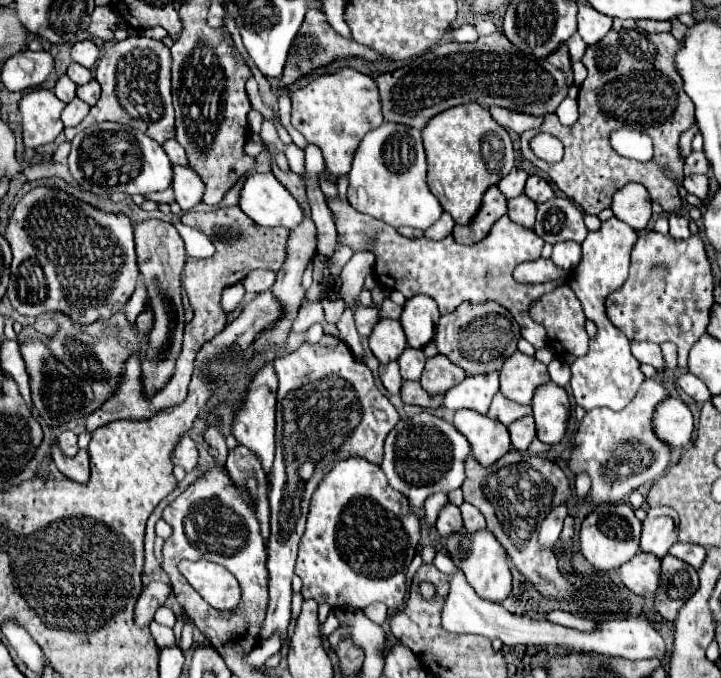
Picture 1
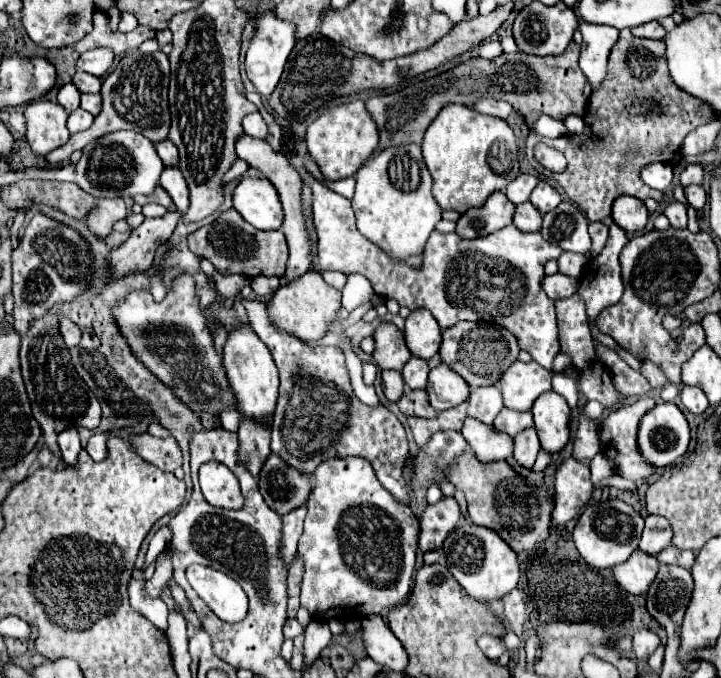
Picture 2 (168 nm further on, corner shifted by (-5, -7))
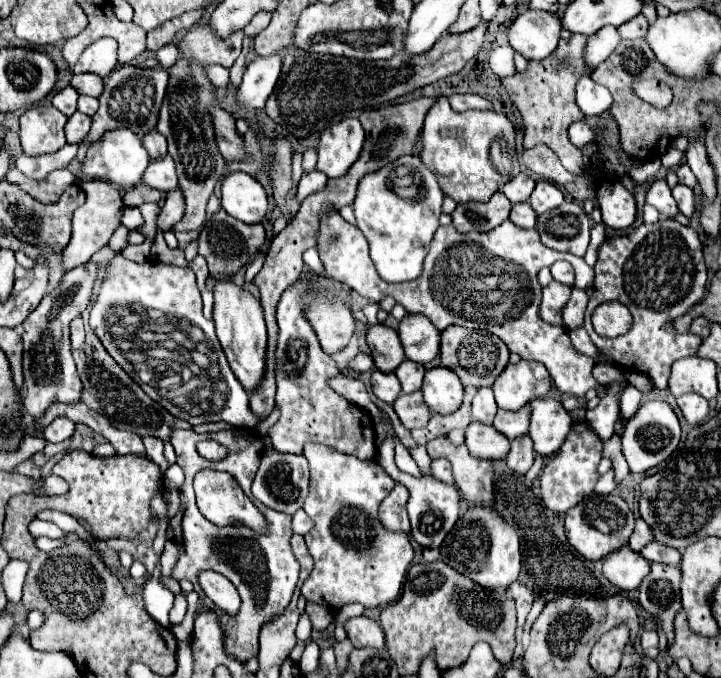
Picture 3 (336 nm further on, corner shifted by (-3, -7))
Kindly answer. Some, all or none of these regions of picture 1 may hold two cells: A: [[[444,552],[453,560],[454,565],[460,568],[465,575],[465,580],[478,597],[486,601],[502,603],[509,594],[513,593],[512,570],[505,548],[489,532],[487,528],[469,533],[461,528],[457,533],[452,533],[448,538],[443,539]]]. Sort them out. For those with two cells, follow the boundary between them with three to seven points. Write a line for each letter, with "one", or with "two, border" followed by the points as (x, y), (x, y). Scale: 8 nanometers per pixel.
A: one

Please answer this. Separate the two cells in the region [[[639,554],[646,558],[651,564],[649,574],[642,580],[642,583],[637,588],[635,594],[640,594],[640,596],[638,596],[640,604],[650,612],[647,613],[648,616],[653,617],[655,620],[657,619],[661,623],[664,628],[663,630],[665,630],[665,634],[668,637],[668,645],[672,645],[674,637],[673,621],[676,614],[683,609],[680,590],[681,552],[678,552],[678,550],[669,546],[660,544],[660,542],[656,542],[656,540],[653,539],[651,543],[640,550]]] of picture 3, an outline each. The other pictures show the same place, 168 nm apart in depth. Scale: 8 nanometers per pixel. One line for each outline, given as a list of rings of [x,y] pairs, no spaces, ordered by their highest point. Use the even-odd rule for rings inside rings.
[[[654,539],[651,543],[647,544],[647,546],[644,546],[639,554],[646,558],[650,563],[656,562],[680,567],[681,552],[678,552],[678,550],[669,546],[660,544],[660,542],[656,542]]]
[[[651,563],[650,572],[635,592],[640,604],[648,610],[648,616],[657,619],[672,645],[674,637],[673,621],[676,614],[683,609],[681,600],[680,567],[669,564]]]

